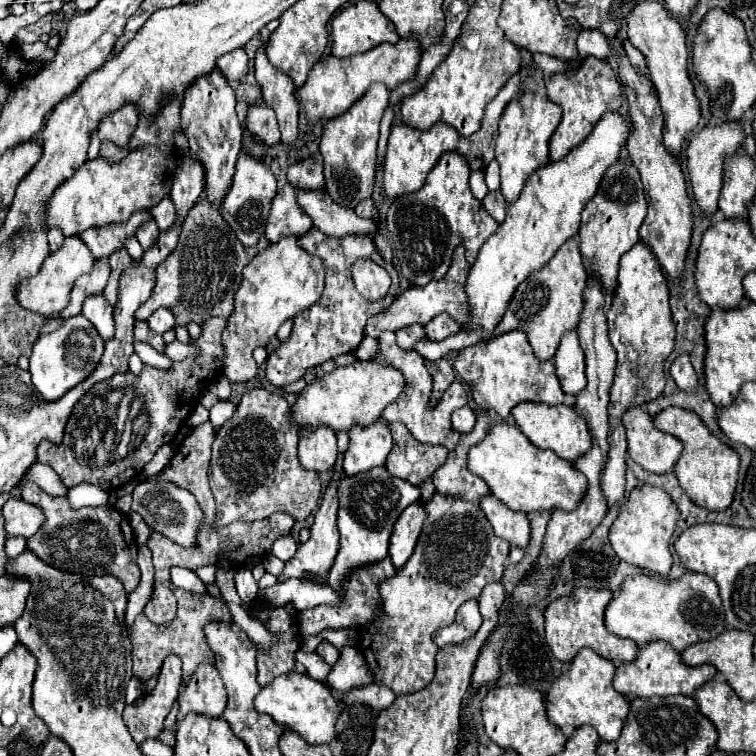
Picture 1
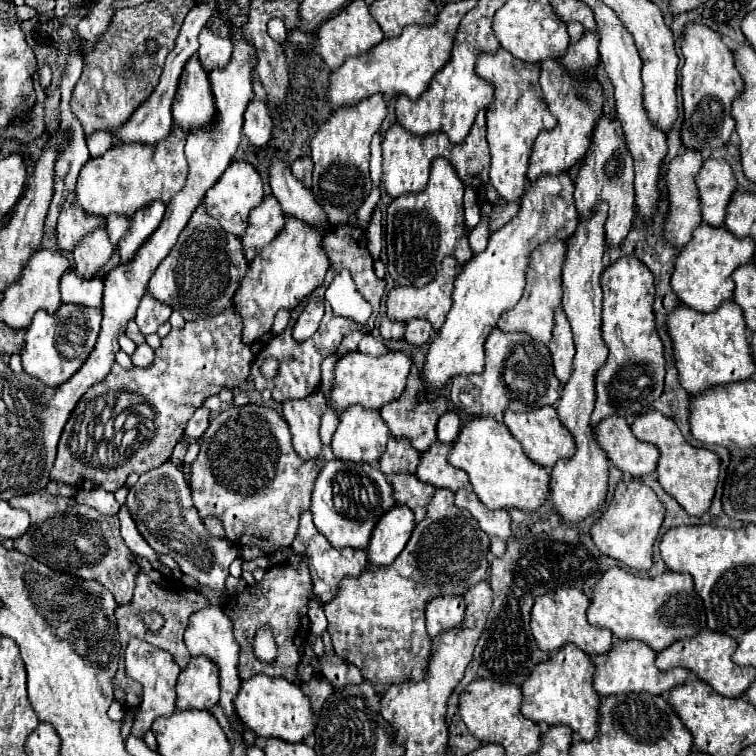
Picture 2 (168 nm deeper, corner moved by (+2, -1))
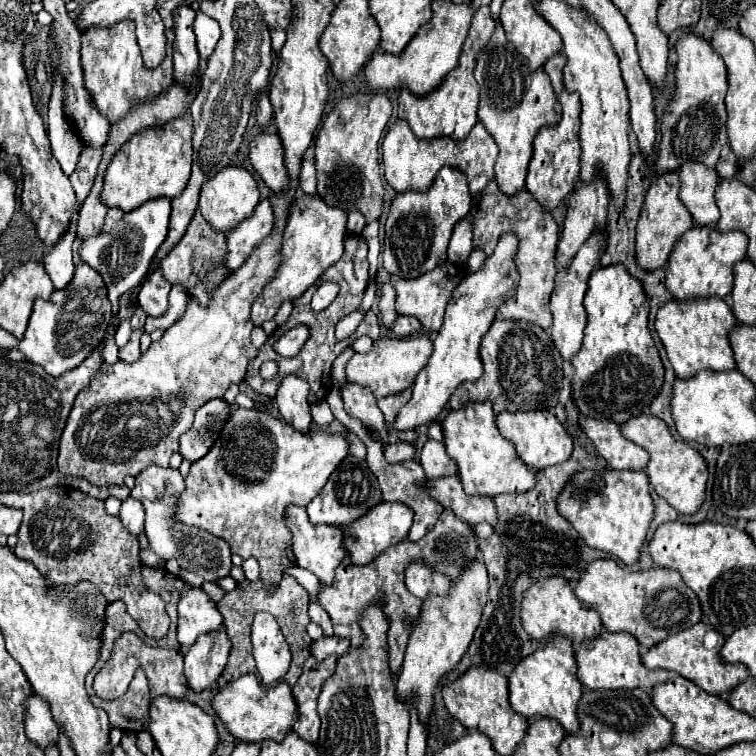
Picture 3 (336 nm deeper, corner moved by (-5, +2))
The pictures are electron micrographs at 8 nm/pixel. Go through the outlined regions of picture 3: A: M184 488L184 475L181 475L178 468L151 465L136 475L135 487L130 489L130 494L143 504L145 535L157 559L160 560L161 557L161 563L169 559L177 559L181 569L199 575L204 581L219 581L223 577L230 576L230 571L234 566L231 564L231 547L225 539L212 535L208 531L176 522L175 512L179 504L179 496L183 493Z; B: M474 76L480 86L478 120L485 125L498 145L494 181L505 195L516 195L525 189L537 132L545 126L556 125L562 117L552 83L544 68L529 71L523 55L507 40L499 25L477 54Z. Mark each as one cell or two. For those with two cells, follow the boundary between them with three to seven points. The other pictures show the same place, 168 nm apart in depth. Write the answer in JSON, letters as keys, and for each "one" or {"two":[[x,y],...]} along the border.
{"A":"one","B":"one"}

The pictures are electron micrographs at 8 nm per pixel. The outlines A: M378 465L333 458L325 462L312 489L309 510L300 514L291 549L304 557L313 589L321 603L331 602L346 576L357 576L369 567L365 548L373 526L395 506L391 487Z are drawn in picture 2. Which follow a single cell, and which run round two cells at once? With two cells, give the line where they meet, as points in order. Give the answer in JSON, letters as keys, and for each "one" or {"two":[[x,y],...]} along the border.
{"A":{"two":[[309,510],[315,527],[332,546],[338,548],[348,546],[364,550]]}}

